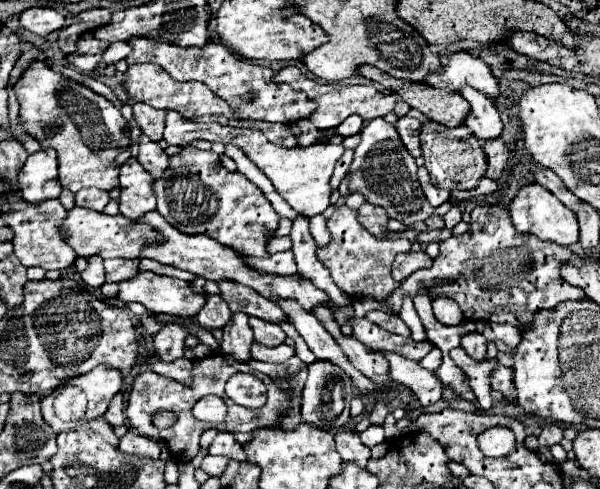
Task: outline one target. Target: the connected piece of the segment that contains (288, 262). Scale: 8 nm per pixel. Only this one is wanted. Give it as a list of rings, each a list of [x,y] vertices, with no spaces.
[[[283,251],[283,253],[275,253],[263,259],[257,257],[247,257],[247,255],[239,255],[249,267],[255,267],[255,271],[265,271],[271,275],[295,275],[295,259],[293,259],[293,251]]]

